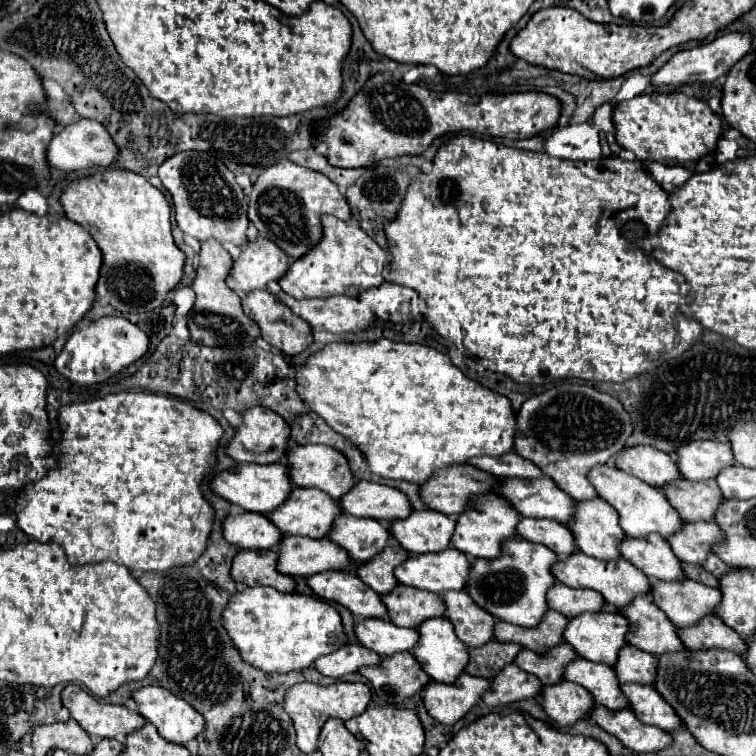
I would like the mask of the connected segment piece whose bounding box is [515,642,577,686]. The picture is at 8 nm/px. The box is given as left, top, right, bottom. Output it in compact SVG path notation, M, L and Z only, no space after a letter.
M561 642L561 644L557 644L555 648L551 648L551 650L543 652L543 654L537 654L537 652L533 652L533 650L523 648L523 650L517 654L515 664L517 664L523 672L537 676L543 686L551 686L551 684L561 682L565 664L569 664L569 662L575 660L575 658L577 658L575 650L573 650L567 642Z

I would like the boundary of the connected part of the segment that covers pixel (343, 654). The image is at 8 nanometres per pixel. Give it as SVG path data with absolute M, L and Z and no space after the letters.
M347 644L343 650L335 650L323 658L315 660L315 670L321 670L323 676L339 678L349 672L357 672L363 666L375 666L381 662L381 656L373 650L367 650L359 644Z

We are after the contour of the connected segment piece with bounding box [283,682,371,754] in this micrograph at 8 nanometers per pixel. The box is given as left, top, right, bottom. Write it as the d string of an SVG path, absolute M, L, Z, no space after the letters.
M301 682L301 684L295 684L287 690L287 694L283 698L283 708L287 710L289 718L293 720L299 750L303 750L305 754L311 754L317 750L319 730L329 716L349 720L353 716L359 716L367 708L369 700L371 700L371 692L369 692L369 686L363 682L337 682L331 686Z

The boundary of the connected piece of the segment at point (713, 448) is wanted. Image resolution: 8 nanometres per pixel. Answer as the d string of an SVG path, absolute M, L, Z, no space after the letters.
M689 442L687 446L679 446L679 450L675 452L675 464L679 466L679 474L687 480L711 480L719 474L719 470L733 466L733 452L731 446L725 442Z

